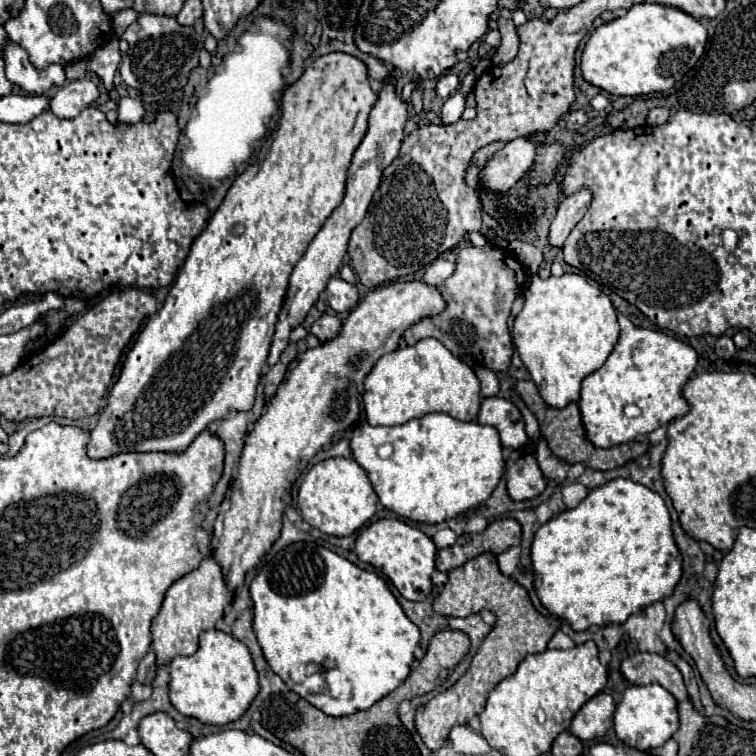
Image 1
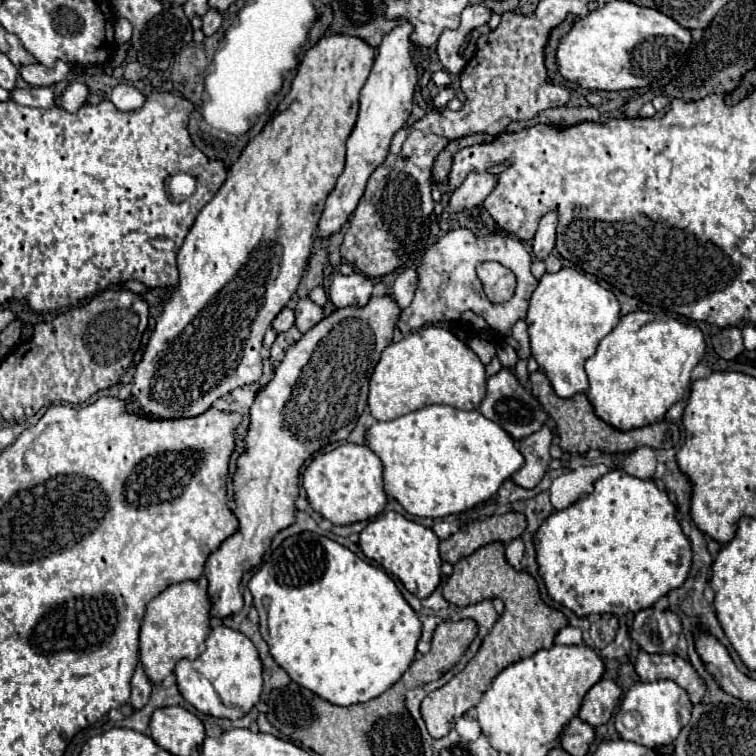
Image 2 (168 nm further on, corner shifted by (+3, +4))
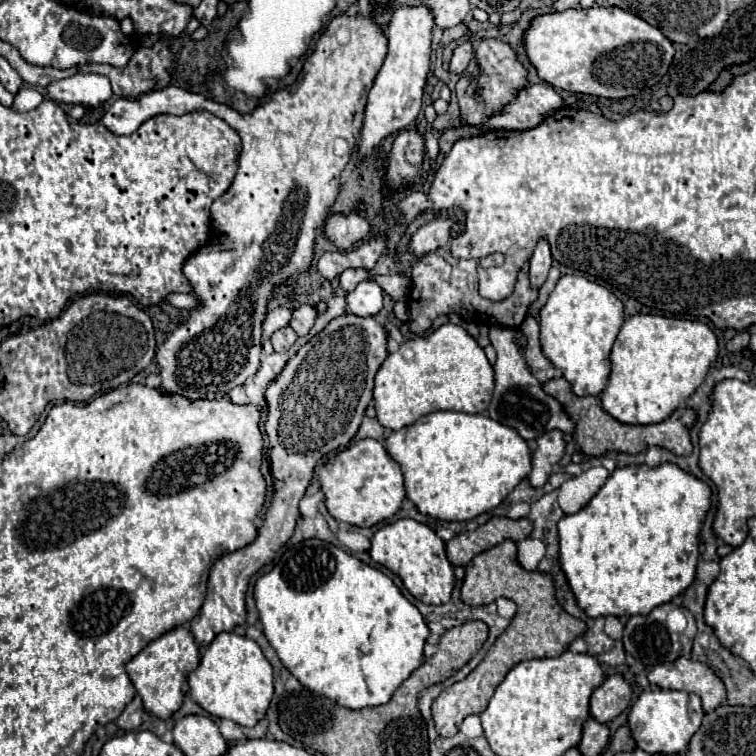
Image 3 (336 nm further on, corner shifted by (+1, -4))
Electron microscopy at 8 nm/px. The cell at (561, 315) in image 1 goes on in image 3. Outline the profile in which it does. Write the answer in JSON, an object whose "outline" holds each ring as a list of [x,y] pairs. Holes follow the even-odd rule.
{"outline":[[[564,275],[540,311],[540,343],[554,367],[564,371],[576,395],[600,395],[610,377],[610,351],[624,323],[622,301],[606,287],[578,275]]]}

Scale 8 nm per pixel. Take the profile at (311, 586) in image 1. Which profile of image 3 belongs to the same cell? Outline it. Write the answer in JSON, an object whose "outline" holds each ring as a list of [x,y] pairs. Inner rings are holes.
{"outline":[[[306,539],[288,547],[272,571],[254,585],[254,601],[268,643],[284,667],[310,691],[324,695],[348,709],[376,707],[390,701],[392,693],[422,665],[424,643],[430,629],[420,611],[400,593],[394,581],[350,553],[320,539]]]}

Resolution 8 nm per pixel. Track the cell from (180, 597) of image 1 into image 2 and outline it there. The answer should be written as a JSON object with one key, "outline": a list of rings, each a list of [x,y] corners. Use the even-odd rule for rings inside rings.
{"outline":[[[200,581],[174,583],[148,603],[140,627],[140,661],[152,683],[160,683],[170,675],[178,659],[196,659],[206,649],[204,641],[210,631],[210,611],[212,601],[206,585],[200,585]]]}

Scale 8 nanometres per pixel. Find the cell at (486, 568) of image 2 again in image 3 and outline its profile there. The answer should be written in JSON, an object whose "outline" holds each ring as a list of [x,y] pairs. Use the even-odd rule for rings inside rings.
{"outline":[[[506,539],[504,543],[482,551],[466,565],[466,579],[460,589],[460,597],[466,605],[478,607],[484,603],[492,603],[498,597],[508,597],[518,605],[518,611],[510,623],[510,627],[496,639],[494,647],[488,651],[484,661],[464,679],[450,687],[446,687],[440,697],[432,705],[432,715],[436,729],[442,737],[450,737],[458,733],[460,723],[466,715],[482,713],[488,705],[488,699],[494,695],[496,687],[502,683],[506,673],[518,665],[520,661],[528,659],[542,659],[542,657],[558,657],[568,649],[568,645],[578,637],[584,635],[586,623],[568,615],[562,605],[556,601],[554,581],[550,573],[540,571],[526,571],[516,559],[516,543]]]}

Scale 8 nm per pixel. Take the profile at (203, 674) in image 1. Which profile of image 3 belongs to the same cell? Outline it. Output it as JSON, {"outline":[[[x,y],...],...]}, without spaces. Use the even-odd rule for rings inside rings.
{"outline":[[[218,633],[204,651],[196,671],[188,675],[192,699],[210,715],[230,719],[244,727],[254,727],[268,711],[274,695],[272,665],[262,655],[258,643],[236,633]]]}

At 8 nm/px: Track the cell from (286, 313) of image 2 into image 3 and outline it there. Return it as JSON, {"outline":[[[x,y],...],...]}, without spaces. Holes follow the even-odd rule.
{"outline":[[[276,307],[274,311],[270,311],[270,313],[266,315],[264,323],[262,323],[262,335],[264,335],[264,339],[270,337],[274,331],[286,327],[286,325],[290,323],[290,315],[292,315],[292,313],[290,313],[290,309],[286,309],[286,307]]]}

